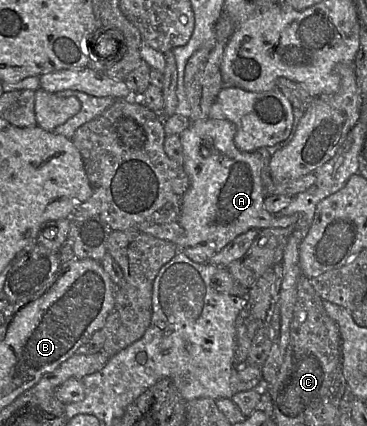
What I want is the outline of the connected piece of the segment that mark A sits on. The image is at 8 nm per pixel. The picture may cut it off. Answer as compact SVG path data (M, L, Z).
M208 117L191 122L189 127L179 135L183 145L183 168L188 175L190 184L182 199L178 223L184 230L184 236L182 243L178 244L177 250L196 263L208 263L210 258L220 252L228 243L250 229L285 228L297 224L300 219L299 214L276 217L265 209L266 195L261 180L261 151L240 151L234 143L235 133L236 126L229 120Z

